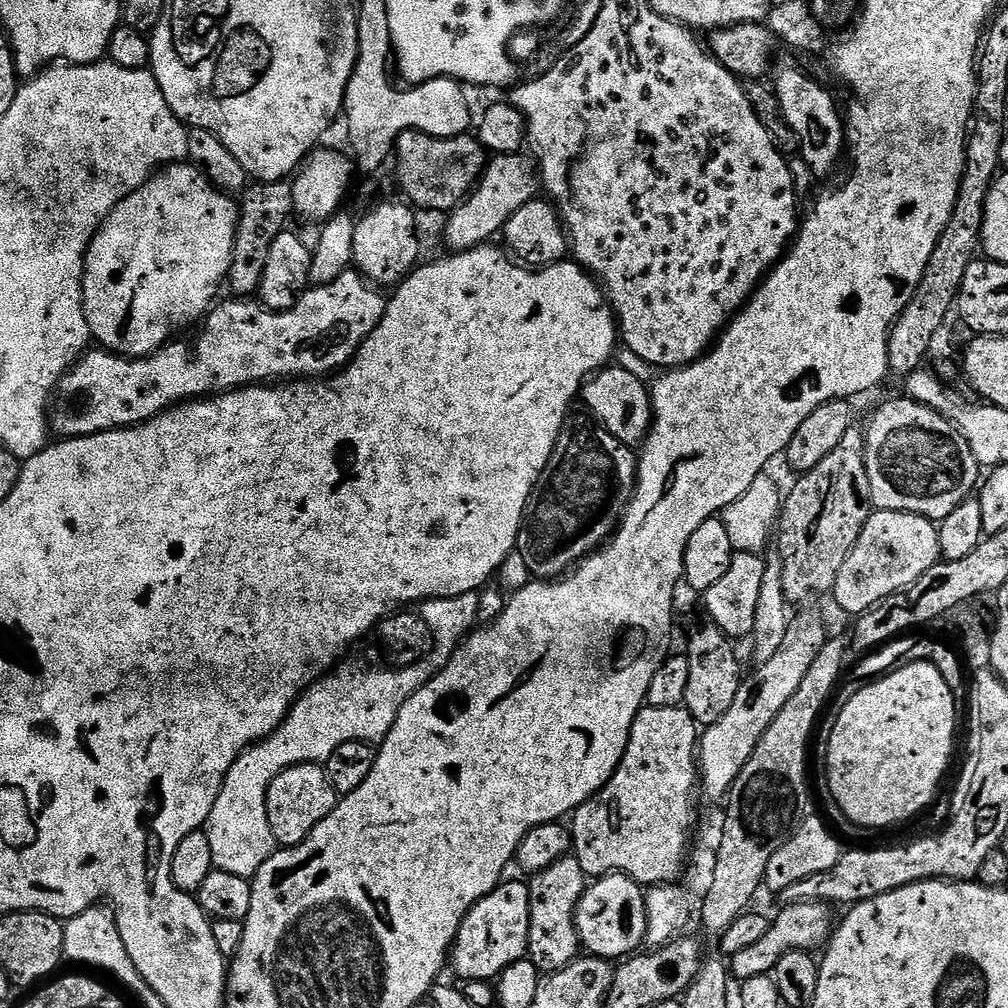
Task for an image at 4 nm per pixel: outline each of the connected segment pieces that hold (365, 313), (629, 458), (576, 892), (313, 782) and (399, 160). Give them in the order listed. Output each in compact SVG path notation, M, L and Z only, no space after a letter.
M349 270L342 273L340 277L335 278L334 282L330 282L329 285L309 287L308 291L301 296L300 300L289 312L269 312L263 304L252 298L228 298L225 304L217 303L209 311L202 324L204 329L201 330L200 337L197 340L180 340L184 338L173 339L171 342L165 344L163 348L158 349L157 352L153 352L151 356L129 358L126 356L118 356L116 353L107 350L89 350L77 360L74 367L56 385L54 399L50 404L51 427L55 431L57 428L61 432L59 435L64 438L93 436L99 432L109 432L115 428L131 428L134 424L144 424L150 418L161 416L167 408L175 408L177 404L191 402L197 398L207 398L222 392L231 392L233 388L247 388L249 384L263 384L265 382L288 382L293 378L324 378L329 374L335 374L343 370L354 359L356 351L362 346L364 339L382 322L386 311L386 296L383 296L380 292L383 291L365 280L359 272Z
M574 420L560 433L560 441L556 443L550 462L532 491L528 509L524 512L524 523L520 525L520 536L516 540L516 548L522 558L526 558L529 573L537 580L563 577L579 561L604 547L611 540L636 491L637 453L602 426L591 428L580 420Z
M575 854L564 856L554 866L548 866L537 876L527 881L530 890L530 930L528 931L528 954L527 959L532 960L534 966L541 974L560 972L566 966L574 963L582 952L580 934L576 929L576 911L580 900L584 896L590 883L590 878L582 870Z
M299 764L287 768L274 782L266 794L266 818L270 818L270 830L277 845L292 848L301 844L308 835L330 815L338 803L338 793L330 782L327 767L319 764Z
M404 132L397 139L394 151L396 176L409 196L407 199L417 209L425 208L428 212L443 214L453 212L471 194L488 168L489 159L488 149L472 134L436 138L422 132Z

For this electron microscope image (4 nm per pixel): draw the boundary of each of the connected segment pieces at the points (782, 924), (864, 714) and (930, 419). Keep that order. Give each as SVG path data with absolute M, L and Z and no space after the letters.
M806 902L805 904L786 904L779 909L781 912L774 916L768 932L762 940L754 946L749 946L736 956L731 957L730 972L737 981L743 982L755 976L766 976L776 971L776 963L782 958L782 954L792 952L796 948L816 950L827 945L833 931L833 909L826 904Z
M931 662L911 664L851 694L828 736L828 788L846 819L864 828L888 828L918 815L935 798L956 744L958 697Z
M907 398L892 400L873 414L870 428L866 430L864 457L870 478L873 509L909 512L925 516L933 522L944 520L951 512L958 510L958 506L962 506L977 491L982 480L982 466L976 461L974 450L964 435L942 414L919 404L917 400Z

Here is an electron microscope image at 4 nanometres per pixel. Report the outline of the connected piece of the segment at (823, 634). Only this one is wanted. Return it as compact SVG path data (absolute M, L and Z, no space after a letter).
M804 612L801 616L799 613L793 619L790 630L786 630L786 639L783 640L782 647L774 654L774 658L770 658L770 662L760 664L757 667L756 677L753 680L745 679L741 683L730 710L726 710L726 714L722 714L722 718L718 718L718 722L709 724L703 729L698 740L698 780L702 785L702 796L704 792L704 796L708 800L723 801L732 791L732 783L736 781L738 774L742 774L746 762L750 762L750 758L754 754L754 746L758 746L762 734L766 734L770 722L774 722L774 718L778 718L778 710L782 710L782 706L786 706L786 702L790 702L790 698L794 698L798 686L802 686L802 678L806 678L810 666L814 663L814 658L818 658L822 646L827 644L829 639L830 633L824 629L822 617L815 616L812 612Z

